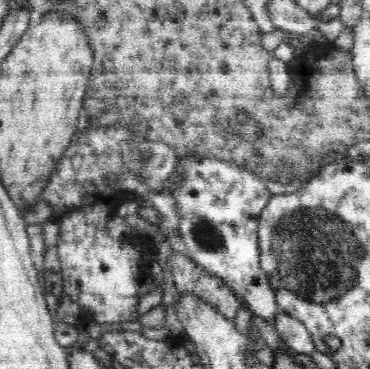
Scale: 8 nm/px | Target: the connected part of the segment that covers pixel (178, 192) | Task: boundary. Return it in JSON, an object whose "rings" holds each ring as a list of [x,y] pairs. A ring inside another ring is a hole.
{"rings":[[[201,153],[182,157],[178,165],[180,183],[171,193],[177,201],[181,215],[179,236],[186,244],[189,256],[212,276],[218,276],[235,291],[248,305],[252,315],[264,321],[274,323],[279,309],[277,308],[274,290],[269,284],[265,271],[260,267],[258,224],[259,215],[270,199],[266,181],[256,177],[251,171],[238,167],[231,161],[222,161],[215,157],[204,157]]]}

